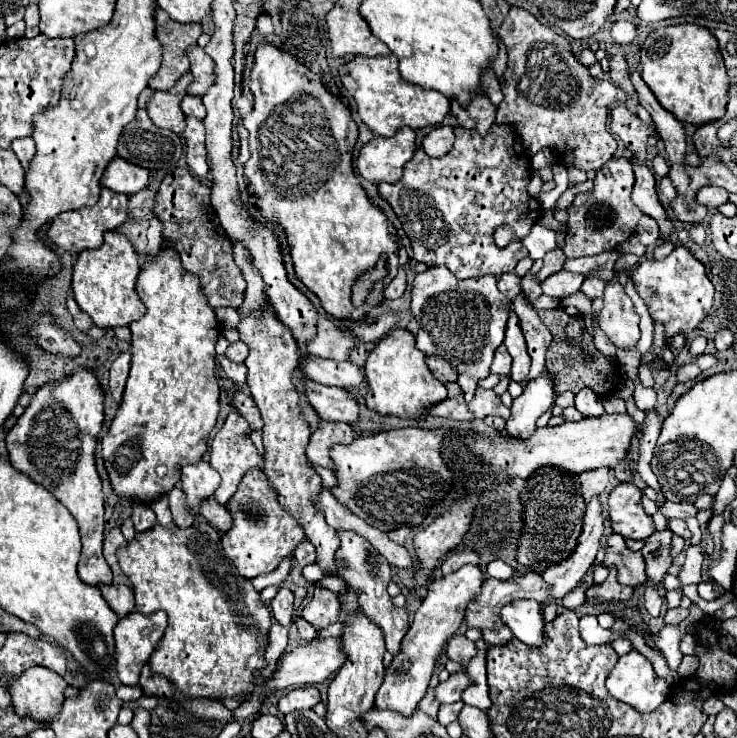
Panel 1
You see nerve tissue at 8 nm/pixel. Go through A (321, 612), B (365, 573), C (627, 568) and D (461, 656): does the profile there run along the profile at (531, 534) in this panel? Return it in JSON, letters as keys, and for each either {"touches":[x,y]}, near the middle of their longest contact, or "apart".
{"A":"apart","B":"apart","C":"apart","D":"apart"}

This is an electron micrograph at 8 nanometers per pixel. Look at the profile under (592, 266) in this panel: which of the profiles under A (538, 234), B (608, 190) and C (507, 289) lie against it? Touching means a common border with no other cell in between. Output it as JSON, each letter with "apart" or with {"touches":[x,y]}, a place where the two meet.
{"A":"apart","B":{"touches":[593,255]},"C":"apart"}

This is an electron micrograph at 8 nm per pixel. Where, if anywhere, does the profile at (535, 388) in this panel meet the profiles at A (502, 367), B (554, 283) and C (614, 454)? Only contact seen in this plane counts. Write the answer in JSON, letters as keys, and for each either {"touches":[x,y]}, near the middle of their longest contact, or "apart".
{"A":"apart","B":"apart","C":{"touches":[520,438]}}

